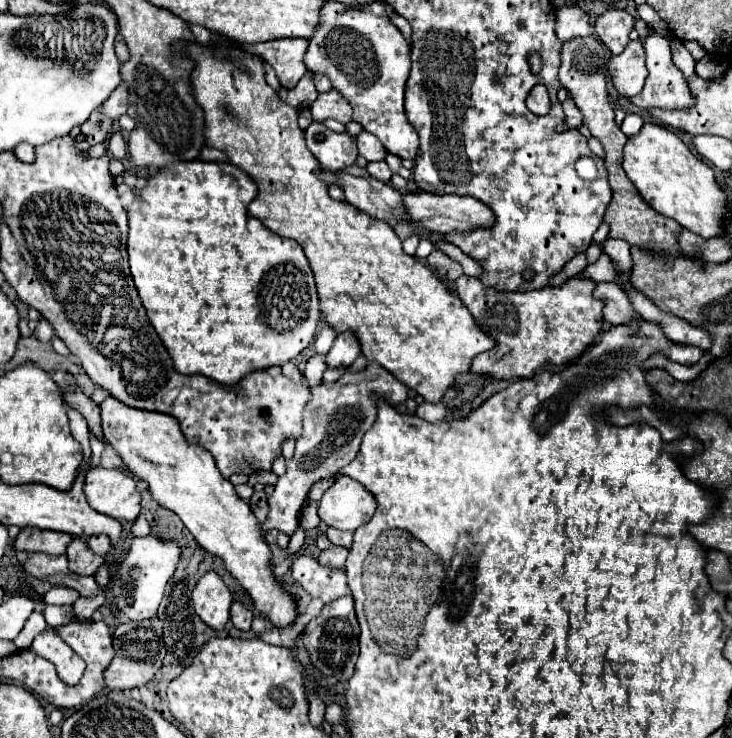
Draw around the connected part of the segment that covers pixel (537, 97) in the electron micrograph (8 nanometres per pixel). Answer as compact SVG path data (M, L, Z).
M536 84L532 92L526 98L526 106L532 114L536 116L546 116L550 110L550 100L548 100L548 89L544 84Z

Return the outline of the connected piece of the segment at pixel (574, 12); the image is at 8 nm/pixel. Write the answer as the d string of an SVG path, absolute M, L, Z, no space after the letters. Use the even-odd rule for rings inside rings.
M580 6L556 10L556 36L562 42L568 42L576 36L590 36L590 16Z

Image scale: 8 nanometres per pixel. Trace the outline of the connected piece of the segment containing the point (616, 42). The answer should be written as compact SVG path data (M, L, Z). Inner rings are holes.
M610 8L602 16L598 16L594 28L602 44L616 56L624 52L628 44L628 32L634 28L634 18L626 10Z

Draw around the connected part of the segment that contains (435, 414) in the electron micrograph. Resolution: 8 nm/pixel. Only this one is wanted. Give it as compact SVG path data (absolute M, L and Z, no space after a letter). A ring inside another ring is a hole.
M444 400L438 406L436 404L420 404L416 408L416 416L426 420L426 422L440 422L440 420L444 420L448 416L448 410L446 410L444 404L446 404Z

